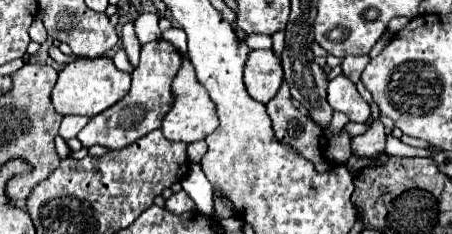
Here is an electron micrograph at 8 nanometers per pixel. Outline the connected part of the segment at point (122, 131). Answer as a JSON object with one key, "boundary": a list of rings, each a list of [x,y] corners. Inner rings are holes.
{"boundary":[[[154,40],[154,42],[144,44],[142,52],[140,52],[140,64],[132,72],[132,88],[130,88],[128,96],[124,96],[112,108],[92,116],[90,122],[80,130],[78,140],[86,148],[100,144],[110,150],[120,150],[120,148],[130,146],[138,138],[146,136],[148,132],[160,128],[163,118],[172,106],[170,84],[172,84],[174,74],[178,72],[180,60],[182,60],[180,52],[166,40]]]}

